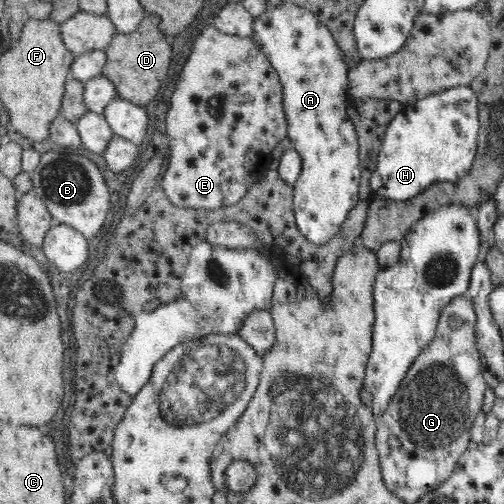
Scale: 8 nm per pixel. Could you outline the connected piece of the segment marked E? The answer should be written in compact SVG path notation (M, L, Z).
M213 24L202 29L188 60L184 74L178 76L165 119L170 157L160 186L168 200L177 207L189 210L229 207L242 200L250 187L262 179L272 149L287 136L282 110L283 89L276 69L251 38L226 34Z

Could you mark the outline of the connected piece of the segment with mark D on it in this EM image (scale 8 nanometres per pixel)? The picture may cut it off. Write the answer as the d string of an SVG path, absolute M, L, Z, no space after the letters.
M153 13L145 15L129 33L115 32L105 50L103 75L114 83L118 97L141 107L146 107L157 95L172 54L171 46L159 30L160 21L160 17Z

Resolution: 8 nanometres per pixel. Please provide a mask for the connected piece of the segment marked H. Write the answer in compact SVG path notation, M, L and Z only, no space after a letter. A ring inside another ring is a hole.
M458 86L404 105L387 126L376 170L369 178L373 195L408 201L440 183L456 183L470 170L478 146L479 100L471 86Z

